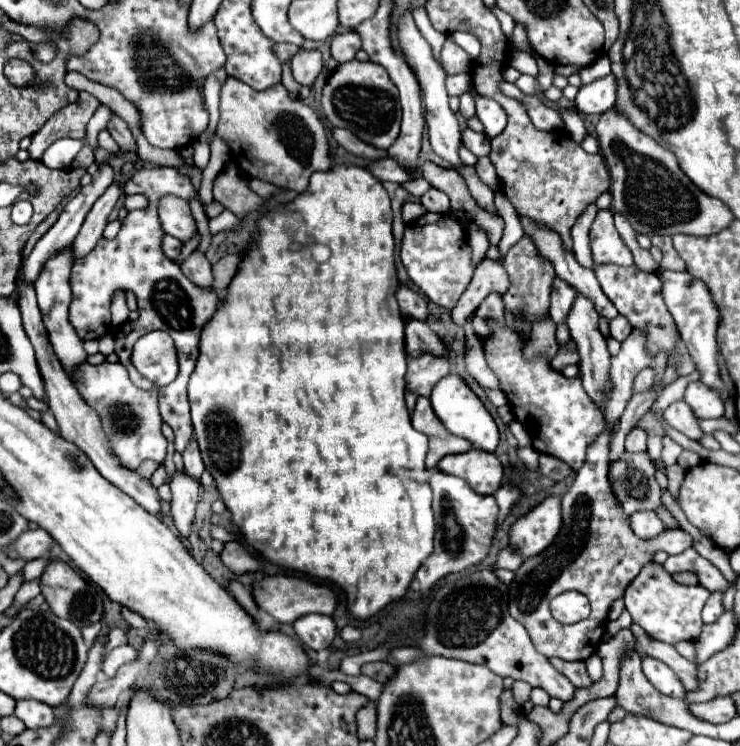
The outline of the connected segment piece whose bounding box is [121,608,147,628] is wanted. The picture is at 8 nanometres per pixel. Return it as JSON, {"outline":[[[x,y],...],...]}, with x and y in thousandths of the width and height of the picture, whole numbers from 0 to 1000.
{"outline":[[[164,815],[164,826],[166,826],[166,831],[169,831],[177,842],[196,842],[196,839],[199,839],[199,834],[196,834],[191,826],[185,826],[185,823],[180,823],[180,820],[169,818],[169,815]]]}

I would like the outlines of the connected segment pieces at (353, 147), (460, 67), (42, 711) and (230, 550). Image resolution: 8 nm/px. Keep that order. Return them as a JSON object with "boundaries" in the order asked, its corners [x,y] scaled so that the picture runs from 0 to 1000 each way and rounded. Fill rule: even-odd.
{"boundaries":[[[[453,172],[453,174],[450,174],[450,185],[453,185],[455,193],[464,196],[469,204],[482,206],[482,209],[491,209],[491,212],[499,212],[499,214],[509,214],[509,212],[515,212],[515,209],[523,206],[520,201],[509,201],[509,198],[504,198],[501,193],[493,193],[493,190],[485,188],[477,177],[464,174],[464,172]]],[[[604,51],[596,70],[596,86],[604,99],[623,99],[634,94],[636,78],[634,72],[628,72],[628,67],[623,67],[623,62],[618,62],[609,51]]],[[[26,938],[20,946],[20,960],[36,976],[55,976],[72,971],[72,949],[50,938]]],[[[320,724],[304,727],[299,748],[301,748],[301,756],[307,756],[307,761],[312,761],[318,769],[328,769],[328,767],[353,761],[350,751],[334,740],[328,727],[320,727]]]]}

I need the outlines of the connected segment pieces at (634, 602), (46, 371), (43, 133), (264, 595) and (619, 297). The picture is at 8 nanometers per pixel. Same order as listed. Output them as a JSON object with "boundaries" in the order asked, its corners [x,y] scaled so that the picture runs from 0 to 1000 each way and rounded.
{"boundaries":[[[[877,753],[866,761],[861,775],[845,791],[845,812],[847,812],[855,834],[864,836],[885,858],[904,861],[904,863],[912,863],[920,858],[939,861],[949,846],[947,820],[959,796],[958,791],[953,791],[945,783],[920,786],[920,783],[909,780],[904,767],[893,756]]],[[[26,383],[28,394],[26,394],[26,416],[31,424],[31,440],[47,466],[47,477],[50,477],[50,491],[55,499],[55,507],[61,512],[61,525],[64,525],[64,542],[69,547],[69,552],[74,555],[74,563],[80,568],[80,579],[82,584],[101,595],[107,603],[112,603],[120,617],[126,619],[126,625],[136,633],[136,638],[142,638],[150,649],[155,649],[161,657],[166,657],[172,665],[177,665],[188,678],[193,678],[199,686],[215,692],[218,689],[218,670],[212,662],[212,654],[204,649],[201,641],[191,641],[185,635],[185,630],[174,630],[169,625],[164,625],[164,619],[158,619],[158,609],[153,609],[153,601],[147,598],[147,587],[136,571],[136,563],[131,560],[131,555],[126,555],[126,550],[120,550],[120,542],[112,539],[112,534],[104,528],[104,520],[93,512],[88,496],[82,493],[77,477],[72,475],[72,466],[66,464],[66,453],[64,453],[64,442],[55,432],[55,418],[50,413],[50,399],[47,399],[47,389],[39,383]]],[[[107,123],[104,137],[88,142],[82,150],[72,153],[61,169],[45,182],[39,206],[45,214],[53,214],[55,206],[80,185],[112,186],[116,180],[118,164],[131,147],[134,134],[118,123]]],[[[374,769],[374,772],[361,772],[355,777],[347,777],[342,783],[342,804],[347,807],[347,812],[353,818],[358,818],[361,823],[366,823],[374,834],[380,836],[393,836],[399,834],[404,826],[412,826],[412,823],[442,823],[447,826],[450,818],[453,818],[453,796],[447,788],[436,786],[436,783],[426,783],[426,780],[418,780],[412,775],[401,775],[401,772],[382,772],[382,769]]],[[[815,354],[815,357],[807,357],[804,370],[807,370],[818,397],[831,408],[836,421],[842,421],[853,432],[853,437],[864,437],[877,445],[877,469],[882,475],[888,475],[888,469],[893,469],[893,466],[899,466],[901,472],[915,466],[915,456],[912,456],[915,440],[896,405],[893,375],[888,373],[885,365],[874,367],[874,365],[861,362],[861,357],[839,359],[839,357],[828,357],[828,354]]]]}

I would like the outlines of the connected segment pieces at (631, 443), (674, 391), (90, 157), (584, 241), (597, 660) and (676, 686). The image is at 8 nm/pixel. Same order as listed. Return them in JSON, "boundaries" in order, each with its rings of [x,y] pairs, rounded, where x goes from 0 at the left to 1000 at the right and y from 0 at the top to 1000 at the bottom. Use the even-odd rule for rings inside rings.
{"boundaries":[[[[858,574],[850,579],[847,592],[845,592],[845,603],[847,606],[872,606],[872,592],[874,592],[874,582],[869,574]]],[[[936,499],[934,504],[920,504],[920,509],[904,515],[904,517],[893,525],[893,531],[888,534],[888,539],[885,539],[885,544],[880,547],[880,552],[888,555],[888,552],[899,550],[907,539],[920,536],[920,534],[923,534],[923,525],[926,525],[926,517],[928,517],[934,509],[945,509],[945,499]]],[[[118,194],[105,205],[101,214],[97,218],[97,224],[108,224],[118,227],[127,217],[128,212],[126,201],[120,194]]],[[[796,273],[793,282],[780,292],[774,303],[774,340],[785,351],[785,357],[796,357],[804,362],[804,351],[799,349],[799,332],[796,332],[796,306],[807,287],[807,276]]],[[[803,877],[791,889],[796,906],[801,914],[807,914],[814,908],[815,901],[812,882],[807,877]]],[[[872,879],[869,882],[869,903],[877,909],[877,914],[893,930],[926,938],[928,925],[920,920],[920,912],[915,909],[915,903],[909,903],[909,898],[904,898],[904,893],[899,893],[896,887],[888,887],[885,882]]]]}

